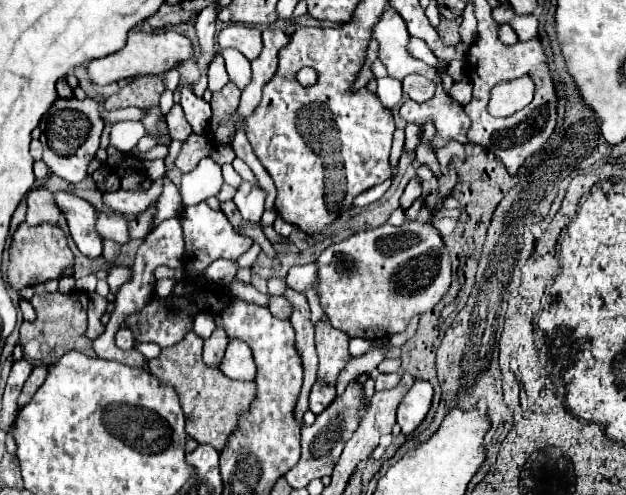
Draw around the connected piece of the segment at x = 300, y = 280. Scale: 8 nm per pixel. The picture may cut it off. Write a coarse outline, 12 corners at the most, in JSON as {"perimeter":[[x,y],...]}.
{"perimeter":[[296,265],[286,283],[306,295],[312,323],[322,319],[322,307],[314,293],[316,265]]}

